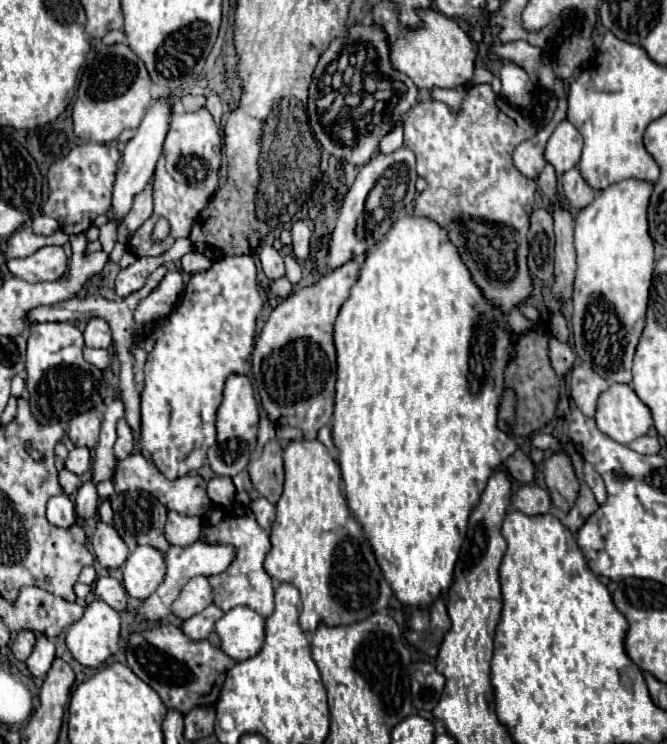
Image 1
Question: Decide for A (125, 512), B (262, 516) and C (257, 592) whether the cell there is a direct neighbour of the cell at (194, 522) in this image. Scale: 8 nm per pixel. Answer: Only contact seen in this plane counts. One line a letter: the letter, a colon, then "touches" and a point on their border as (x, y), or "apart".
A: touches (164, 529)
B: apart
C: touches (201, 528)

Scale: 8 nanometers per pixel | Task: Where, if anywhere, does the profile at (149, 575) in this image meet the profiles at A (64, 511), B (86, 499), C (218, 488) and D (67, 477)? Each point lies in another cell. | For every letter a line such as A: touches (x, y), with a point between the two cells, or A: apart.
A: apart
B: apart
C: apart
D: apart

